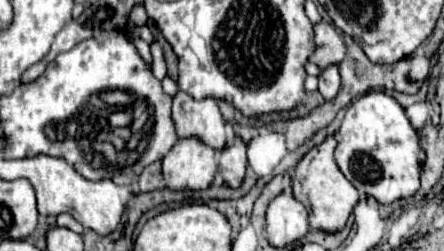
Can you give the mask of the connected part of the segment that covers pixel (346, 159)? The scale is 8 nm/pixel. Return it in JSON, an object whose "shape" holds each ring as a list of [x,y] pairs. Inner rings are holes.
{"shape":[[[371,91],[365,93],[363,97],[355,99],[345,113],[345,119],[341,123],[341,129],[337,131],[337,149],[335,149],[335,161],[337,167],[341,169],[341,173],[353,183],[353,187],[361,193],[361,199],[365,197],[373,197],[379,203],[393,203],[397,199],[405,199],[405,197],[413,197],[419,187],[419,175],[421,175],[421,161],[423,161],[423,149],[419,145],[419,133],[417,129],[409,123],[405,109],[389,95],[385,95],[383,91]]]}

